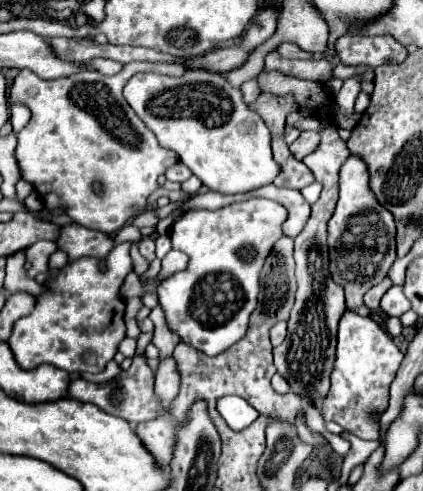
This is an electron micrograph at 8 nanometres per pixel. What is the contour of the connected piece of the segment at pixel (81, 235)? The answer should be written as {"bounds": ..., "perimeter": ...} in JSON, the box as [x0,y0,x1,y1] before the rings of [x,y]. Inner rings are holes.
{"bounds":[56,222,114,262],"perimeter":[[[72,222],[72,224],[60,228],[56,246],[62,252],[66,250],[68,262],[74,262],[76,258],[84,258],[84,256],[94,256],[100,262],[104,262],[108,252],[114,248],[114,238],[104,232],[88,230],[84,226]]]}

